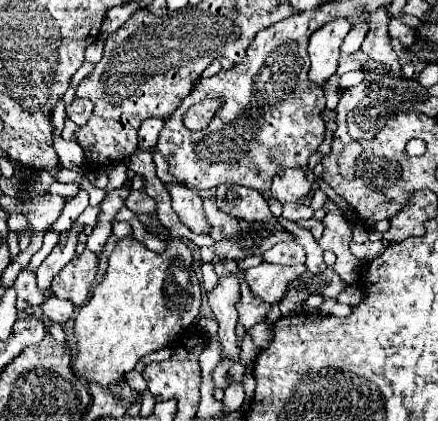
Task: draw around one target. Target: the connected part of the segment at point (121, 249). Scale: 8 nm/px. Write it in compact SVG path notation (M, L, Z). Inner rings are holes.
M125 236L117 242L103 280L95 286L93 296L85 302L75 318L77 336L77 360L73 368L87 380L109 386L115 380L123 380L121 374L133 370L141 356L157 352L167 344L173 344L183 330L187 330L199 316L201 284L193 270L193 248L185 240L165 238L165 250L153 252L133 236Z

